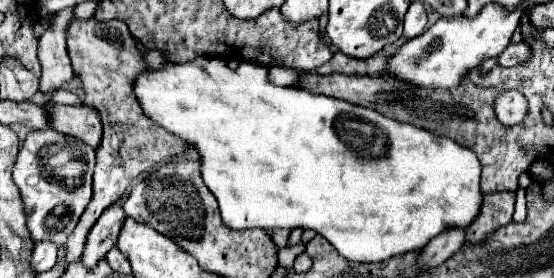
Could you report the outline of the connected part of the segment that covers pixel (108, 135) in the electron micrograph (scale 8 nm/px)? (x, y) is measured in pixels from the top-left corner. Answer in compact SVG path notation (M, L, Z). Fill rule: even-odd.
M95 16L87 20L71 20L67 26L67 50L73 62L73 72L83 82L83 104L95 108L103 122L103 138L97 146L97 164L93 176L93 200L85 208L75 232L65 242L67 262L77 262L81 258L87 232L101 216L101 212L121 200L129 184L141 172L151 170L161 160L179 156L185 148L189 148L189 144L177 136L171 136L165 128L149 124L149 120L143 116L135 100L135 92L131 92L131 80L135 80L135 74L147 70L147 66L125 22L101 22L95 20Z

